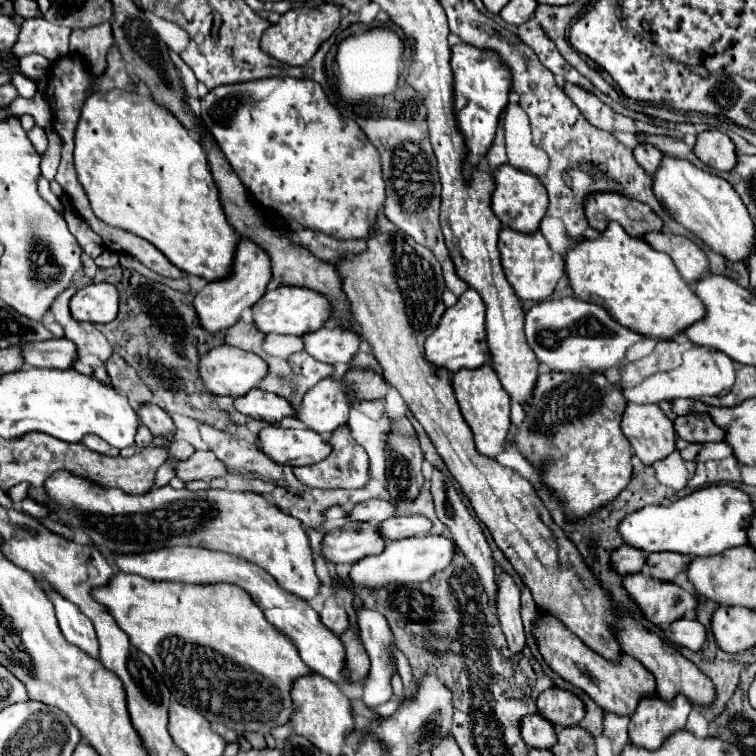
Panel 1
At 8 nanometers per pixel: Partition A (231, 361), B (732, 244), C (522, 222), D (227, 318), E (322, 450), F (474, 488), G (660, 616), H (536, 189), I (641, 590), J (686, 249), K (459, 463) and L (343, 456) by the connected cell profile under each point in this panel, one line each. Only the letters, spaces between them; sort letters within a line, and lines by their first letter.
A
B
C H
D
E
F K
G I
J
L

